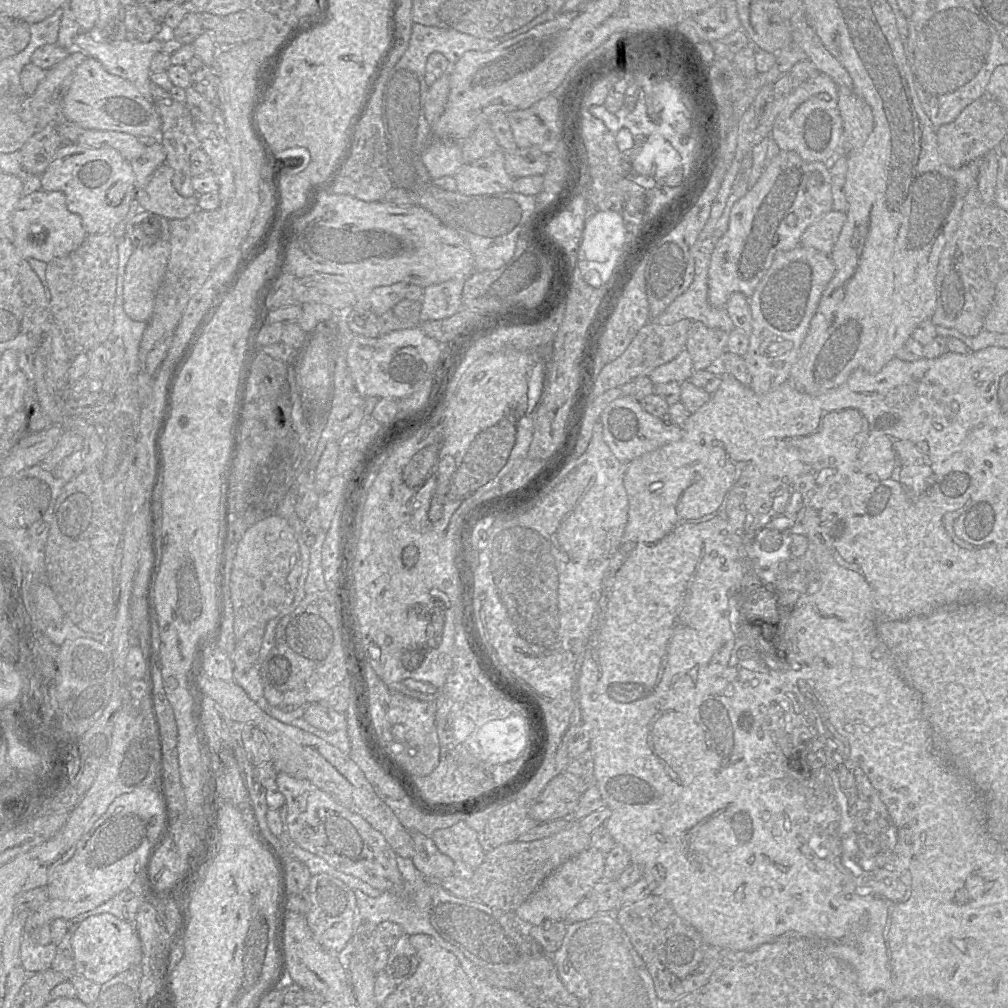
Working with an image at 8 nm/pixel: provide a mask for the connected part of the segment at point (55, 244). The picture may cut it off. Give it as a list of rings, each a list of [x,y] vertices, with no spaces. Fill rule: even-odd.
[[[40,189],[22,196],[12,212],[11,226],[14,232],[12,244],[18,253],[25,259],[32,257],[46,263],[69,255],[88,235],[81,217],[68,210],[65,195],[61,191]],[[40,234],[42,238],[36,240]]]

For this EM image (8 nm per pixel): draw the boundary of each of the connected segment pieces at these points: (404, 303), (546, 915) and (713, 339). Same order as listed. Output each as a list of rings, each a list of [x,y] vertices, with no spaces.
[[[402,299],[384,314],[378,316],[377,327],[380,335],[418,326],[420,311],[420,301]]]
[[[588,848],[569,859],[553,871],[537,888],[537,890],[514,912],[533,926],[545,921],[564,921],[566,915],[578,903],[586,898],[593,887],[603,880],[605,854]]]
[[[692,322],[687,334],[685,350],[692,358],[694,371],[705,370],[726,351],[729,333]]]

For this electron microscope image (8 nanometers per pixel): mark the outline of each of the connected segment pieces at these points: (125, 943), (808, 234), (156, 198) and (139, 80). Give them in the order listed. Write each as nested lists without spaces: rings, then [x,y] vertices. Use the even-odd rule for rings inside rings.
[[[110,913],[90,916],[78,924],[72,940],[74,971],[85,978],[104,984],[119,973],[139,967],[142,948],[134,923],[121,920]]]
[[[831,210],[805,230],[799,245],[830,254],[846,219],[846,212]]]
[[[161,164],[147,184],[138,189],[136,199],[142,210],[158,214],[167,220],[185,219],[198,210],[198,196],[181,196],[173,186],[173,169]]]
[[[83,31],[74,38],[74,48],[82,51],[86,56],[98,60],[111,74],[120,76],[131,82],[141,95],[152,102],[150,93],[150,64],[153,56],[161,51],[162,37],[154,37],[148,42],[124,39],[120,41],[105,41],[97,36],[94,31]]]

